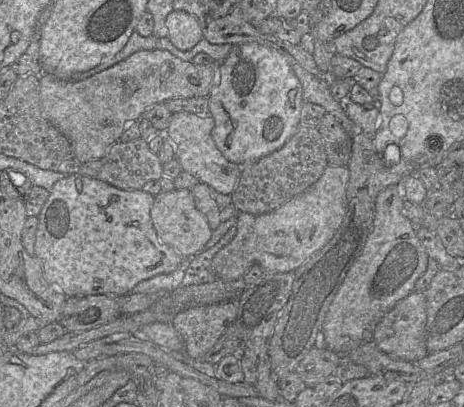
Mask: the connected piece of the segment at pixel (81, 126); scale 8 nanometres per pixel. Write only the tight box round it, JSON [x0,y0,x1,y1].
[40,50,219,164]

